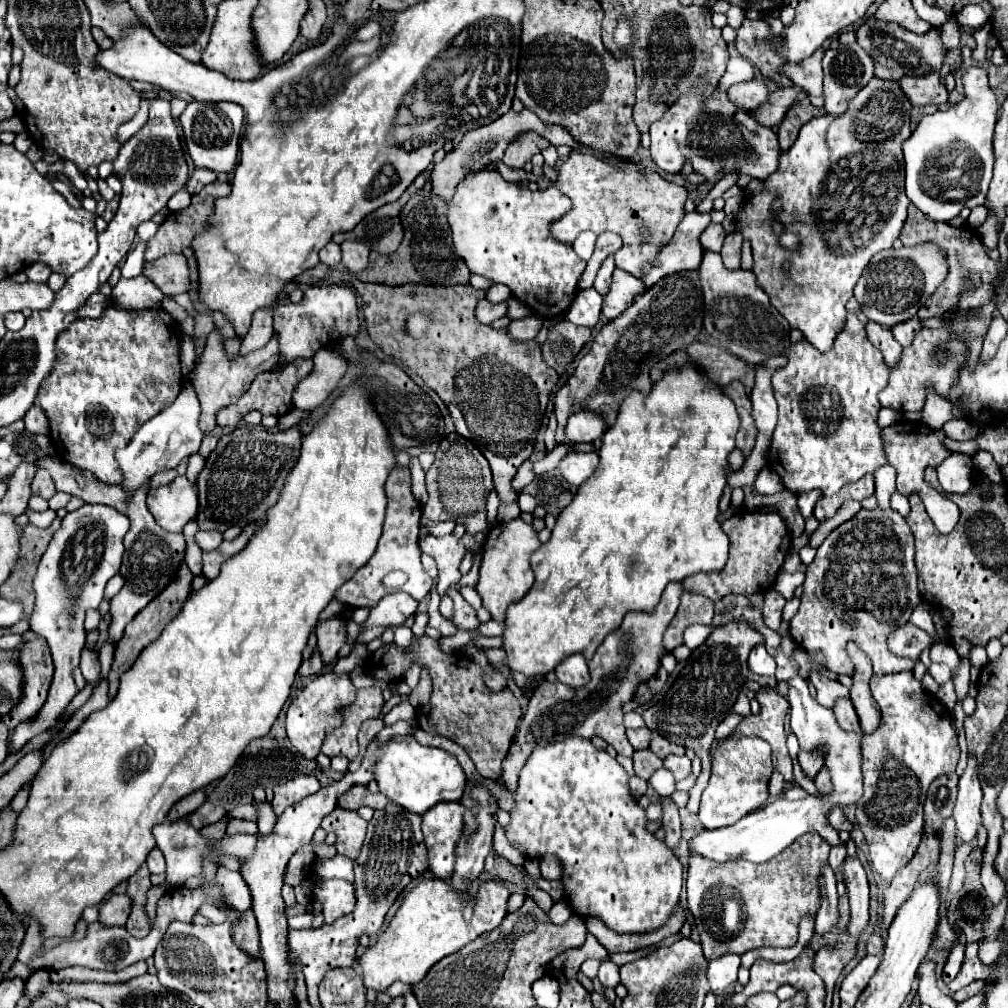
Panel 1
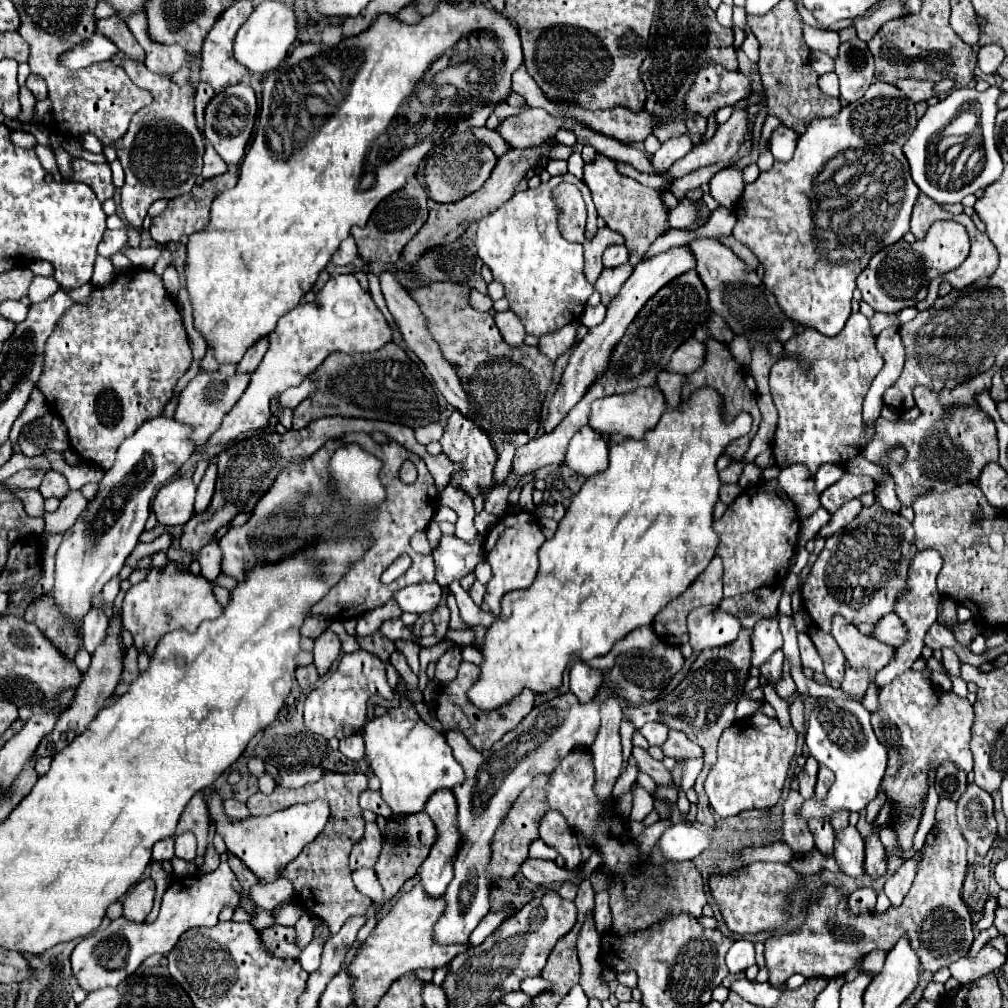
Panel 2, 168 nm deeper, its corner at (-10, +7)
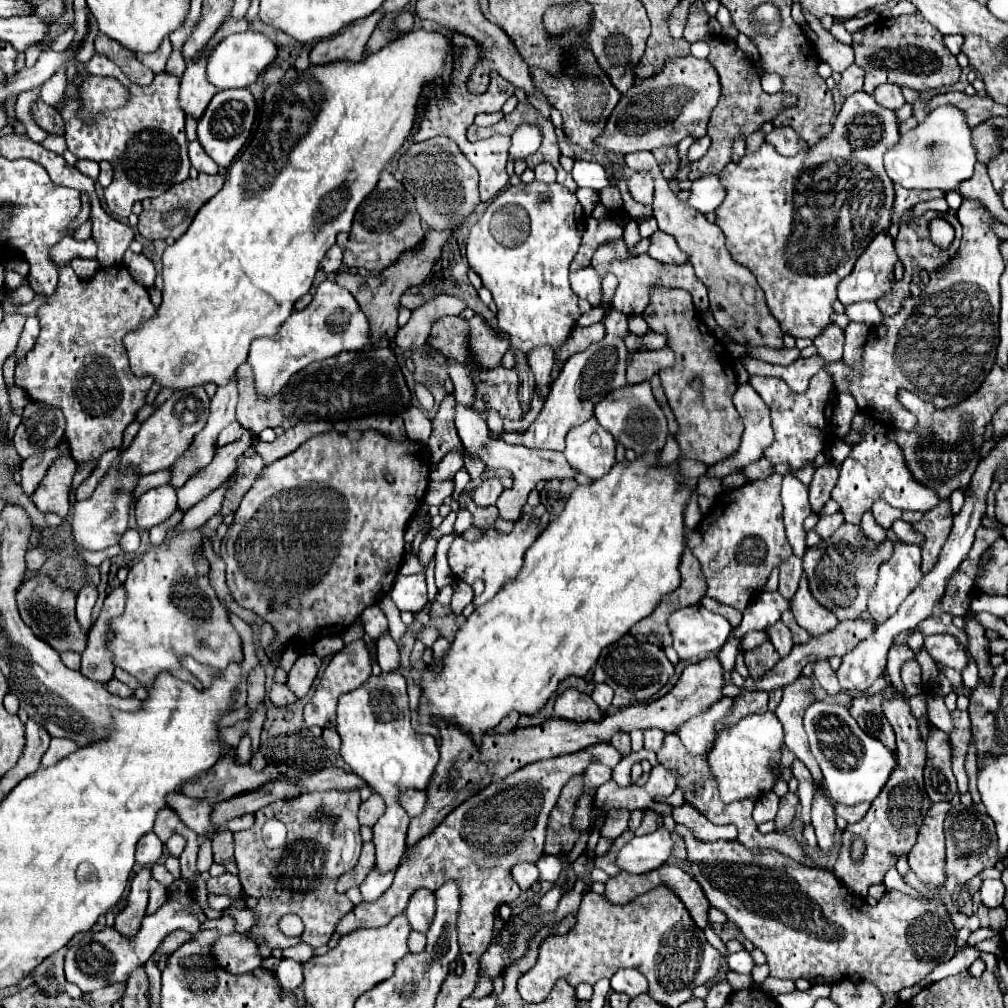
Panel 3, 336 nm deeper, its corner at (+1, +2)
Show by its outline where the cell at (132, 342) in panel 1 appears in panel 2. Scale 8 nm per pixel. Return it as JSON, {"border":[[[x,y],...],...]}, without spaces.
{"border":[[[151,270],[115,274],[107,286],[93,286],[87,304],[73,304],[55,324],[45,344],[45,366],[37,388],[63,418],[71,448],[89,464],[109,470],[117,454],[117,428],[139,428],[151,412],[163,412],[173,386],[189,370],[193,356],[177,304],[167,294],[161,276]]]}

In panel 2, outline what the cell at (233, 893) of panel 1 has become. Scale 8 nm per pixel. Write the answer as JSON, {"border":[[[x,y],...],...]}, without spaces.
{"border":[[[221,858],[221,864],[211,874],[199,876],[185,876],[173,880],[173,884],[163,894],[161,912],[155,922],[137,924],[125,918],[117,918],[105,930],[97,930],[83,938],[73,954],[71,966],[79,986],[87,992],[101,990],[107,986],[119,986],[125,978],[135,974],[135,970],[149,958],[151,954],[169,954],[171,948],[177,944],[179,936],[193,926],[215,926],[219,910],[225,904],[239,906],[239,894],[233,890],[235,874],[231,872],[227,858]]]}

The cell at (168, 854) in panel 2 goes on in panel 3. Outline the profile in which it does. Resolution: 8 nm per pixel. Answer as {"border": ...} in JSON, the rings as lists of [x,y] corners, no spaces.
{"border":[[[146,833],[146,837],[142,837],[142,841],[138,841],[136,863],[154,865],[162,857],[162,849],[164,849],[162,841],[154,833]]]}

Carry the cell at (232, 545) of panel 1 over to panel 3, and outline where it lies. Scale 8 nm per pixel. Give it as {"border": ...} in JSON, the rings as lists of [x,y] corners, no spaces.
{"border":[[[338,431],[318,433],[312,439],[308,439],[304,445],[300,445],[294,453],[290,453],[262,469],[262,475],[258,475],[256,485],[246,493],[238,511],[234,513],[234,523],[228,527],[220,557],[226,563],[226,583],[230,587],[232,597],[236,599],[236,603],[244,609],[254,611],[264,621],[272,623],[272,627],[278,631],[276,641],[266,649],[268,655],[272,651],[276,651],[282,643],[292,641],[296,645],[302,645],[302,643],[314,643],[326,635],[344,633],[360,617],[360,613],[366,607],[380,603],[390,593],[394,579],[400,571],[400,563],[404,561],[404,531],[406,531],[410,519],[414,517],[416,509],[424,501],[426,489],[428,489],[428,475],[430,475],[430,453],[428,453],[426,445],[418,447],[412,441],[394,443],[378,431],[364,431],[362,441],[354,441],[354,443],[348,441],[344,435],[340,435]]]}

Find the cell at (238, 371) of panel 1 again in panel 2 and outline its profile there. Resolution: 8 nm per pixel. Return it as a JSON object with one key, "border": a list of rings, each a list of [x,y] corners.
{"border":[[[201,372],[195,376],[185,390],[179,394],[179,404],[175,408],[175,420],[181,424],[187,424],[193,428],[189,434],[189,442],[195,446],[201,446],[207,442],[207,438],[217,430],[217,424],[225,418],[225,412],[233,408],[233,404],[241,398],[241,392],[245,392],[249,384],[249,374],[239,374],[239,376],[223,376],[219,372]]]}

